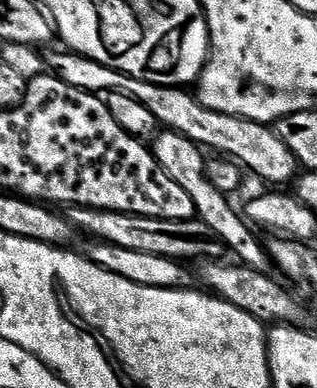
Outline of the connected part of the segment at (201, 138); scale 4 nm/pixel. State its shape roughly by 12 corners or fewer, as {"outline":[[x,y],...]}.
{"outline":[[70,51],[59,81],[137,99],[164,130],[234,159],[270,186],[300,163],[268,124],[206,109],[174,89]]}

